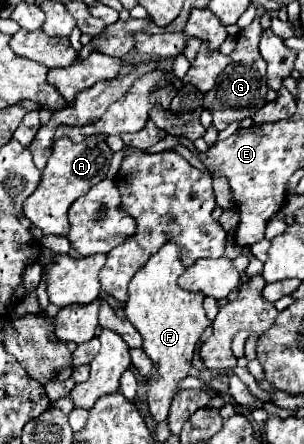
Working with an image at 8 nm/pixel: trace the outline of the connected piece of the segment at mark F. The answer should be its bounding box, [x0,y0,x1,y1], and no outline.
[125,243,211,423]

